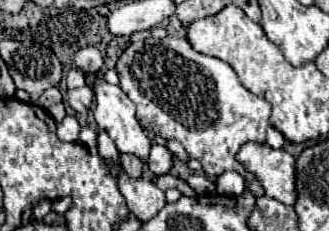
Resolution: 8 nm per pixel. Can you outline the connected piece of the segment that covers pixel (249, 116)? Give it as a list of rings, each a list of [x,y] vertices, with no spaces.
[[[145,38],[139,42],[131,42],[123,54],[117,60],[117,74],[121,80],[121,90],[135,102],[137,106],[137,120],[145,130],[153,130],[155,134],[167,138],[179,140],[189,158],[195,158],[201,162],[203,170],[207,176],[215,178],[227,170],[235,170],[245,178],[247,188],[255,196],[263,196],[263,186],[259,180],[245,170],[245,166],[235,158],[239,148],[247,142],[259,142],[265,144],[265,130],[269,126],[269,114],[271,114],[271,104],[265,98],[259,98],[251,94],[243,84],[237,80],[235,70],[225,64],[219,58],[205,56],[189,44],[187,38]]]

